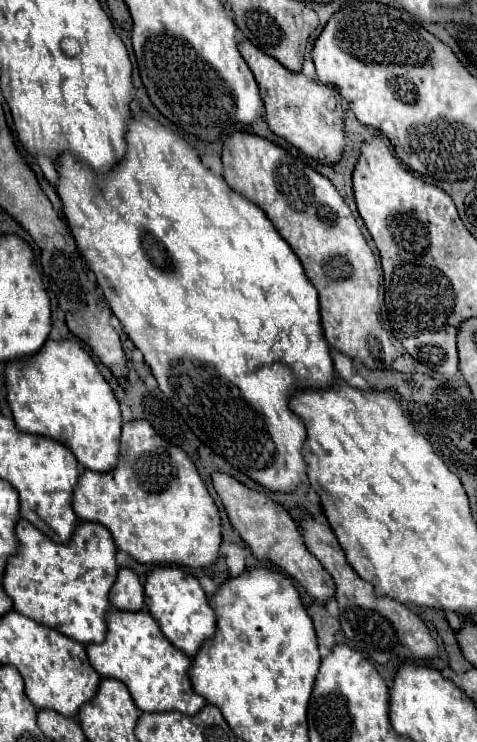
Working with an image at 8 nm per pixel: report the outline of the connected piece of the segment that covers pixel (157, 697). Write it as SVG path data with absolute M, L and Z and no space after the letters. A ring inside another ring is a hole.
M110 608L106 614L106 626L106 640L86 646L88 660L102 678L124 682L142 712L178 710L182 714L196 714L204 708L206 700L192 690L188 678L188 668L192 664L190 656L168 642L150 612L124 612Z

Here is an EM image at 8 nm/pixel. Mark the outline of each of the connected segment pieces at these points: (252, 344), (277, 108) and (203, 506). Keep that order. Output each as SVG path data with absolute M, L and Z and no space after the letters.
M140 110L140 116L134 116L132 112L132 120L128 120L126 140L128 152L124 154L124 160L120 160L120 164L116 164L116 168L108 170L104 176L96 176L96 172L92 172L92 168L86 168L86 164L76 160L76 156L68 154L60 156L60 164L56 164L58 172L56 192L62 202L66 226L70 228L70 234L74 236L74 242L86 266L94 272L98 286L104 290L104 298L108 300L112 312L122 322L124 332L134 342L134 346L144 354L146 364L150 366L152 374L158 380L158 388L184 416L186 424L194 430L194 434L216 454L224 456L232 466L246 472L252 480L260 482L268 490L288 492L300 482L300 476L304 474L304 460L300 448L306 440L306 428L300 422L300 418L294 412L290 412L288 398L296 388L328 388L334 380L330 348L324 340L320 326L318 292L306 278L298 256L276 232L272 222L266 218L264 210L254 202L248 202L248 198L244 198L242 194L228 188L222 176L216 176L212 170L208 170L202 164L196 148L190 146L182 136L172 132L168 126L160 124L148 112Z
M250 40L238 44L242 58L248 62L250 70L256 76L260 96L266 108L266 122L270 130L292 146L302 150L308 158L320 160L322 164L334 164L340 160L344 150L344 110L346 102L336 92L336 88L320 84L318 80L308 80L304 72L288 72L278 60L260 52Z
M132 420L122 424L122 446L120 460L114 470L98 474L94 470L84 470L78 478L72 496L72 506L78 520L98 522L106 526L116 546L142 564L172 564L190 568L214 564L220 548L220 514L188 454L158 436L146 420Z

